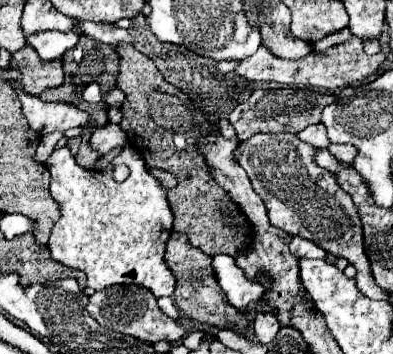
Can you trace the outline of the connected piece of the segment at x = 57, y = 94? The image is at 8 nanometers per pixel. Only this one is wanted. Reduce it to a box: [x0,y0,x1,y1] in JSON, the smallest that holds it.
[41,35,119,169]

